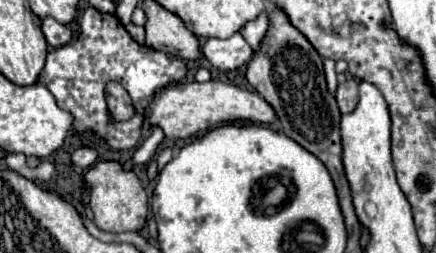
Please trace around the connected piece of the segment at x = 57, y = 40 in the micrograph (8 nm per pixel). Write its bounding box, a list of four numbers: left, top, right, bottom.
[42,18,72,48]

